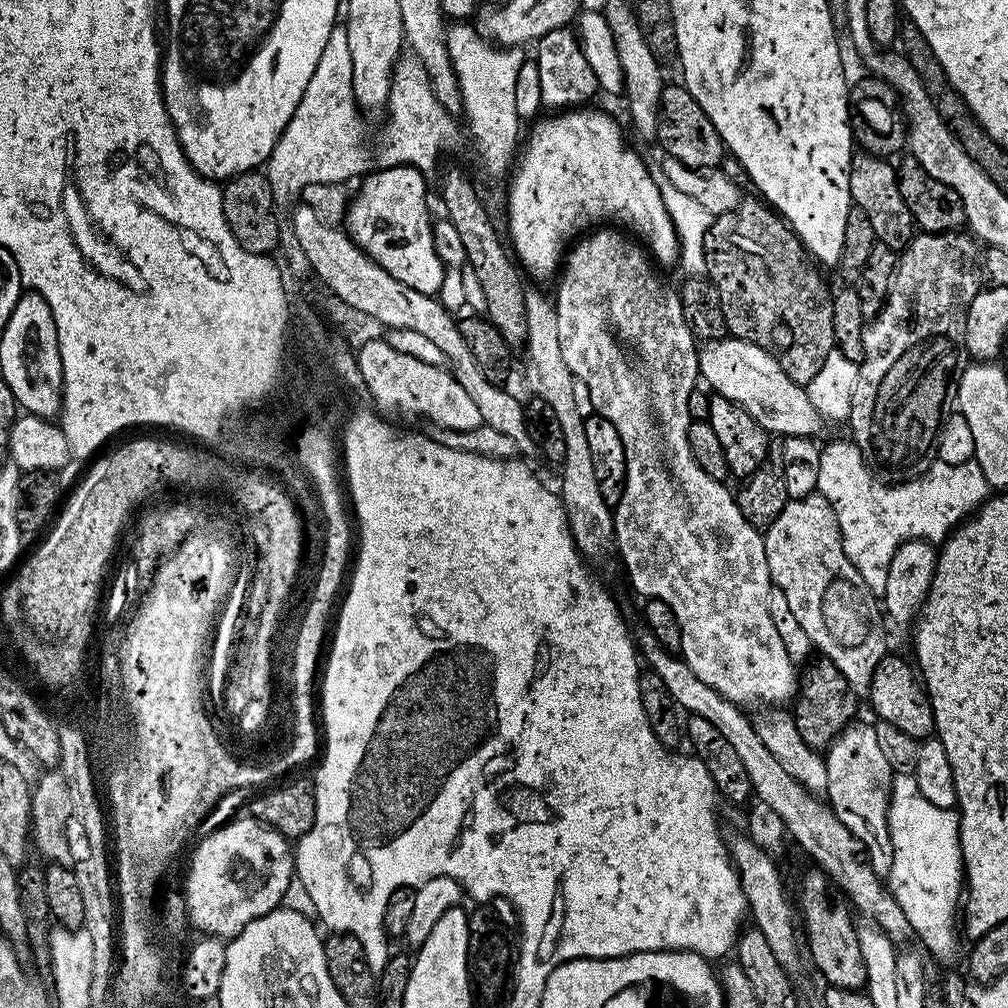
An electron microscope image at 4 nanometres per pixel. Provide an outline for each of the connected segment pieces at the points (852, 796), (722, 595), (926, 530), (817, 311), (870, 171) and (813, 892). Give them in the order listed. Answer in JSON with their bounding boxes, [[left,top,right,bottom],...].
[[824,722,894,877],[554,230,798,702],[816,439,990,598],[706,199,837,386],[850,150,914,250],[798,866,866,990]]

